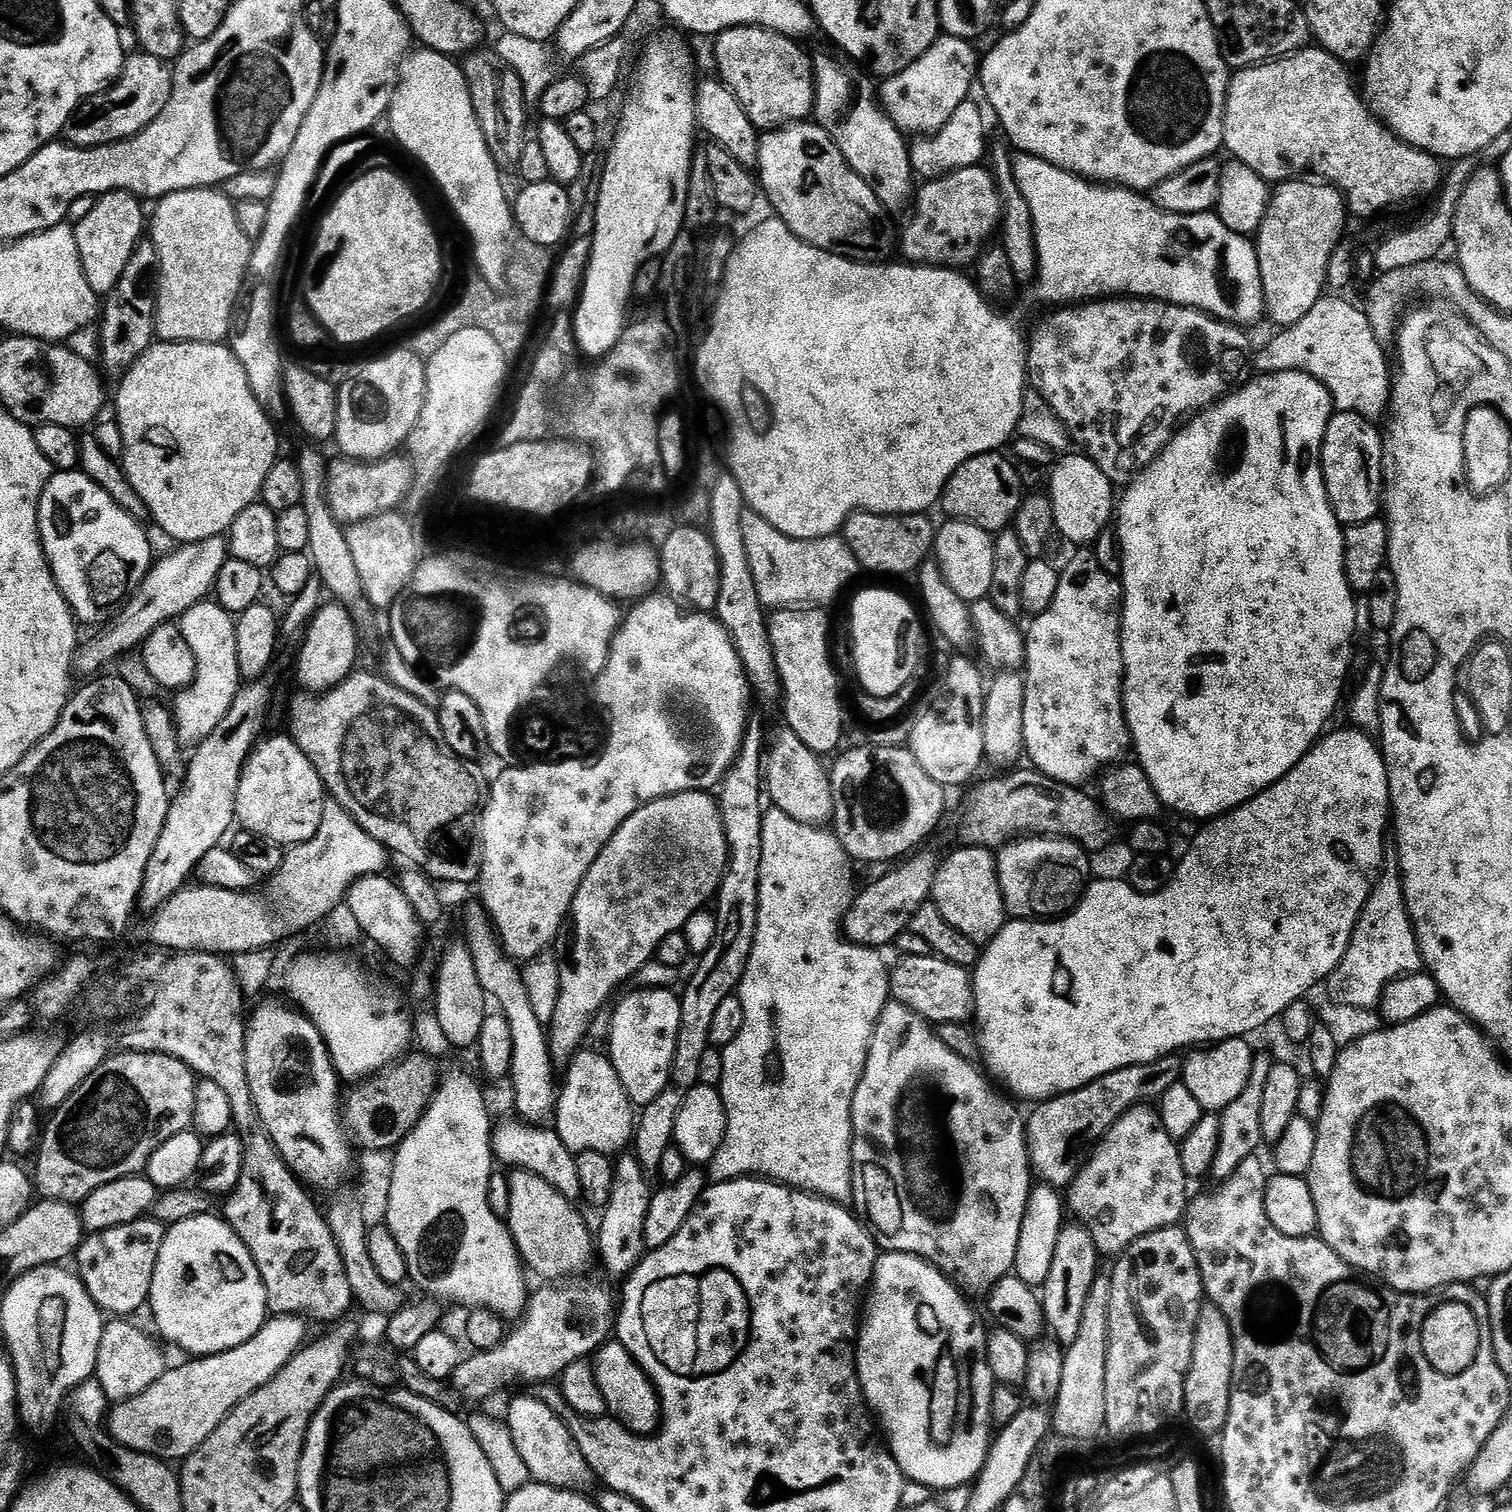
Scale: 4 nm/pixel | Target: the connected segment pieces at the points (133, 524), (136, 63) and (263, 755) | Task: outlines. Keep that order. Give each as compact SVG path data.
M83 470L56 472L48 480L40 499L40 541L60 593L81 625L103 625L152 569L152 544L140 524Z
M137 51L137 56L129 55L124 62L116 83L106 91L85 100L69 118L62 133L63 139L73 148L97 148L103 144L113 144L119 140L129 140L137 136L170 102L172 93L172 70L165 61Z
M291 735L272 736L265 744L264 741L257 743L238 782L236 818L243 831L253 832L255 836L261 836L281 846L305 844L310 842L310 838L314 838L314 834L318 834L318 826L322 826L325 803L326 789L320 781L318 770L314 770L310 758L306 758L306 754Z

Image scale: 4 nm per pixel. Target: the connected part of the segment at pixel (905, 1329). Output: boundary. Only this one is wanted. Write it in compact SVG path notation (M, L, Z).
M884 1252L877 1255L876 1269L872 1272L872 1282L866 1293L866 1303L862 1308L862 1323L858 1328L856 1342L856 1372L860 1375L860 1385L864 1391L864 1398L879 1427L882 1429L886 1447L892 1453L898 1466L909 1481L921 1484L924 1488L962 1488L971 1485L982 1470L988 1457L988 1446L994 1439L994 1425L992 1422L992 1389L994 1381L992 1371L988 1365L986 1346L988 1332L982 1321L976 1317L976 1312L967 1304L959 1288L948 1277L943 1276L933 1264L921 1260L919 1256L911 1256L905 1252Z

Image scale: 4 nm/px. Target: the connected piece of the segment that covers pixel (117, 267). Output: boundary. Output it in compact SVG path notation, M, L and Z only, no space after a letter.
M105 192L97 199L94 210L90 210L90 214L86 214L86 218L82 218L75 225L78 254L82 258L82 270L86 274L86 282L90 282L90 290L94 290L101 298L107 297L108 293L114 290L114 286L118 286L118 278L122 278L122 270L126 270L130 254L134 254L137 244L145 235L146 212L144 216L143 206L145 207L130 192Z

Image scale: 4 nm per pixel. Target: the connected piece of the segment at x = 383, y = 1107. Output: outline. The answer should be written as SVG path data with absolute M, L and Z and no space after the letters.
M405 1055L383 1072L357 1083L349 1096L347 1093L342 1120L351 1139L357 1145L360 1143L361 1149L395 1149L412 1133L425 1110L432 1105L432 1097L438 1087L436 1064L428 1056L412 1055Z

